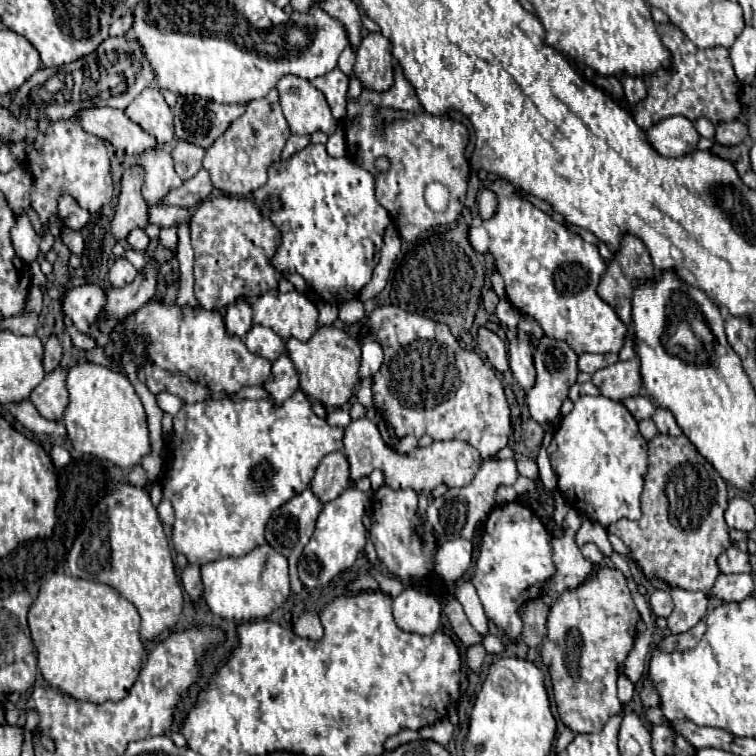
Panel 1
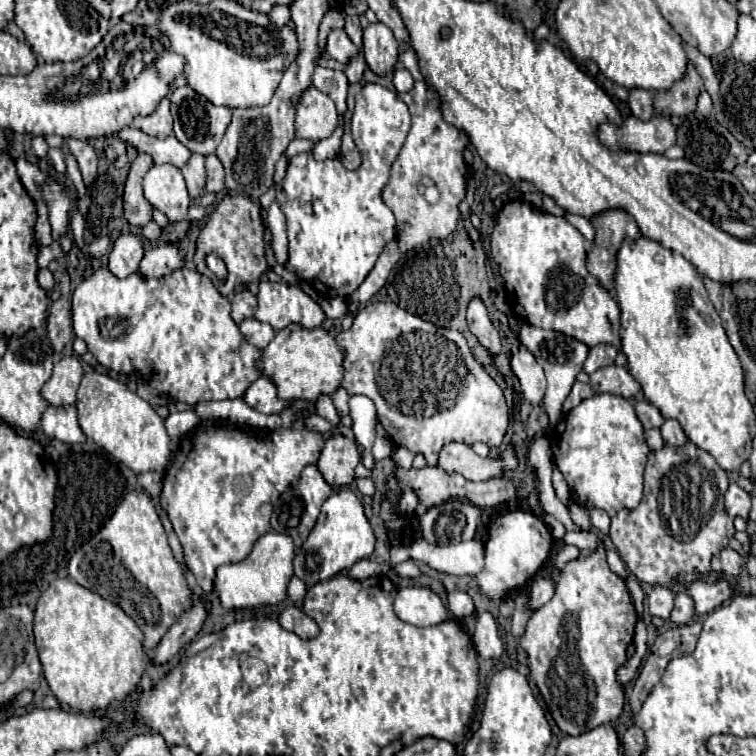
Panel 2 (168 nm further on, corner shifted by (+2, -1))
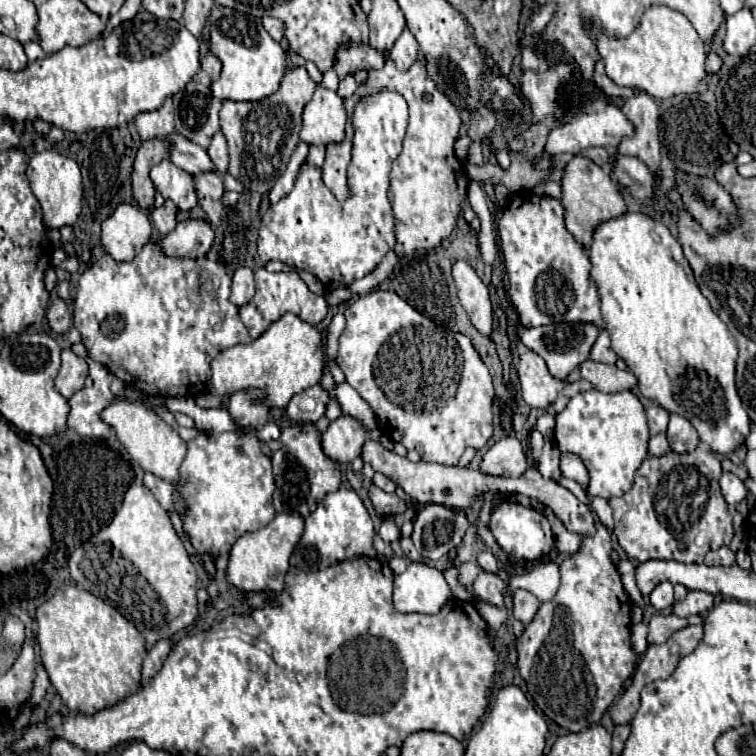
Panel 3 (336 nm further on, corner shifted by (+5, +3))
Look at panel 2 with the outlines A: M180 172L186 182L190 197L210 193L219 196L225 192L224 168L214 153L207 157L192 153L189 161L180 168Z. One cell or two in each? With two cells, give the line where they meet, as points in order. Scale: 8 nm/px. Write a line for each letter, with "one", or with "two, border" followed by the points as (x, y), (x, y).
A: two, border (206, 157), (204, 159), (205, 180), (203, 188), (206, 193)

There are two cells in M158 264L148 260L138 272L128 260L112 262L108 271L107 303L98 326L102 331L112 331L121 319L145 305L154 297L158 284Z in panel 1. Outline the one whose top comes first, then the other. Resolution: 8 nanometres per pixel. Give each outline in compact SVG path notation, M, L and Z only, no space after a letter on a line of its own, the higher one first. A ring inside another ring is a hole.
M121 259L112 262L108 271L110 287L124 287L127 283L131 283L135 279L137 273L138 270L128 260Z
M148 260L131 283L124 287L107 287L107 303L98 326L102 331L112 331L121 319L145 305L154 297L158 284L158 264Z

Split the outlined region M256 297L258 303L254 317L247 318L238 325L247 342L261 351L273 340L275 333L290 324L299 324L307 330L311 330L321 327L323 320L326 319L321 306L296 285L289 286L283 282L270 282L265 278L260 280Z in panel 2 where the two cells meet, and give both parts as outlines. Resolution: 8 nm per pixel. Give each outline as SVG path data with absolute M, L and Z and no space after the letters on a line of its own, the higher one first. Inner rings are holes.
M265 278L260 280L256 297L258 303L254 317L259 322L271 325L275 333L283 330L286 326L290 326L290 324L299 324L307 330L311 330L321 327L323 320L326 319L321 306L296 285L289 286L283 282L270 282Z
M255 317L247 318L247 320L243 320L238 325L241 334L247 339L247 342L261 351L273 340L275 330L273 330L272 326L259 322Z

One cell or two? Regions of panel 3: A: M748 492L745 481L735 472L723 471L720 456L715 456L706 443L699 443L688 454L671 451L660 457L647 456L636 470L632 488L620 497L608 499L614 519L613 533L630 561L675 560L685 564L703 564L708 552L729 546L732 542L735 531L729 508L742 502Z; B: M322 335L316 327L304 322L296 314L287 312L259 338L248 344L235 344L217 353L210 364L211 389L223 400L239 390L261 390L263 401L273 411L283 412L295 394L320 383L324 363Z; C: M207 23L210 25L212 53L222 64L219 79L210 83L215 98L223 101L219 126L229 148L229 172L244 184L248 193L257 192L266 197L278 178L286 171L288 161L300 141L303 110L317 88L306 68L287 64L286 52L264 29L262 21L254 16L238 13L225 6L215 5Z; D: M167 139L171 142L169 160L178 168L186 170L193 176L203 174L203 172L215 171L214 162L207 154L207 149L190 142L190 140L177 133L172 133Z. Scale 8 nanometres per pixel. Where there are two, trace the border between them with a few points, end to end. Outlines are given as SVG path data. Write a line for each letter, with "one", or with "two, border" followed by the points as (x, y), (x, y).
A: two, border (722, 470), (718, 478), (718, 485), (720, 493), (729, 507)
B: one
C: two, border (288, 65), (276, 91), (266, 97), (255, 101), (222, 100)
D: one

